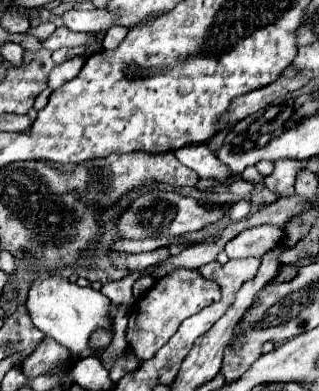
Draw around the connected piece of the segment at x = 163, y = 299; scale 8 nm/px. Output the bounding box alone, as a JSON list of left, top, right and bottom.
[126,270,218,361]

